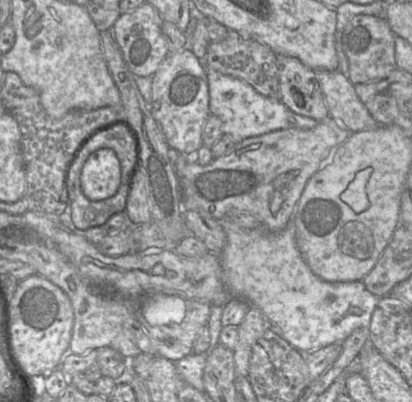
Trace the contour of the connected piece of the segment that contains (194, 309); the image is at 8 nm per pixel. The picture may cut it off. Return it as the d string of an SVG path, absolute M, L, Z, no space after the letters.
M183 298L183 301L186 313L181 323L152 324L148 320L150 315L141 313L141 307L137 314L157 354L172 362L193 353L195 338L203 326L208 326L210 318L210 304L188 298Z

